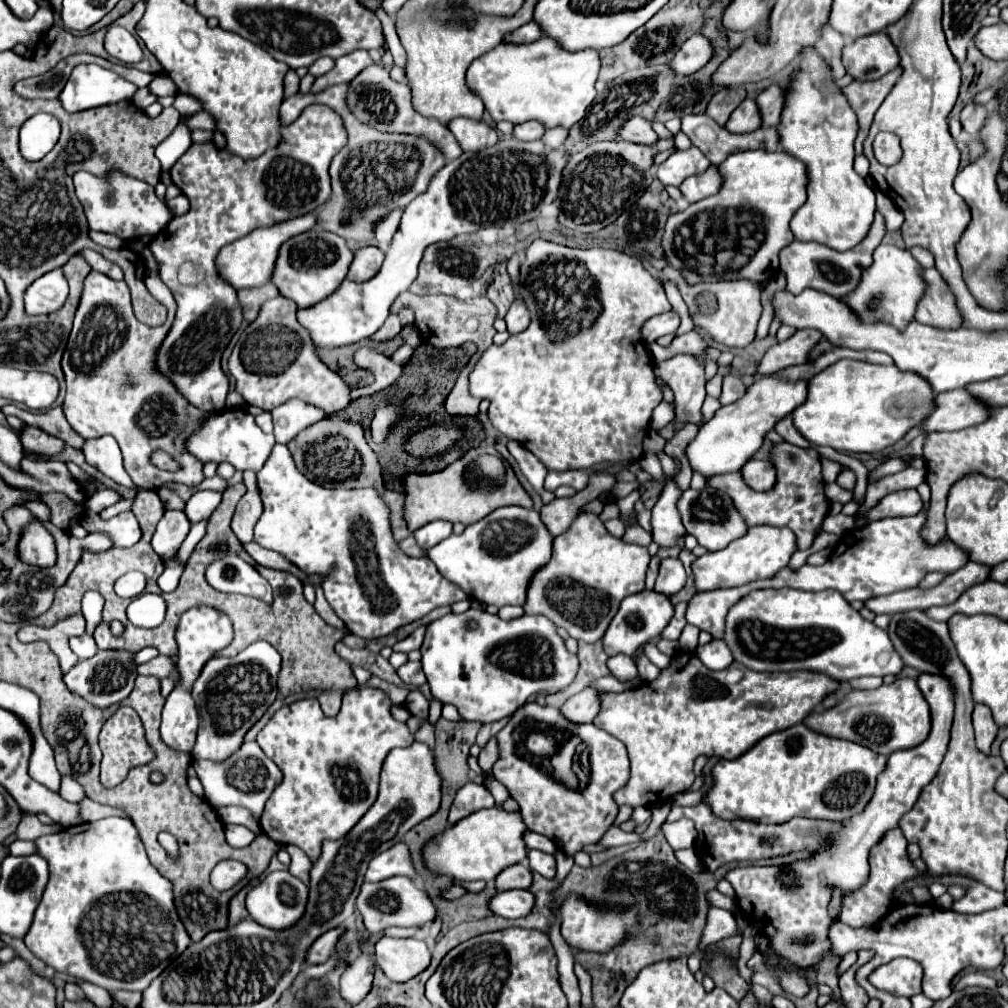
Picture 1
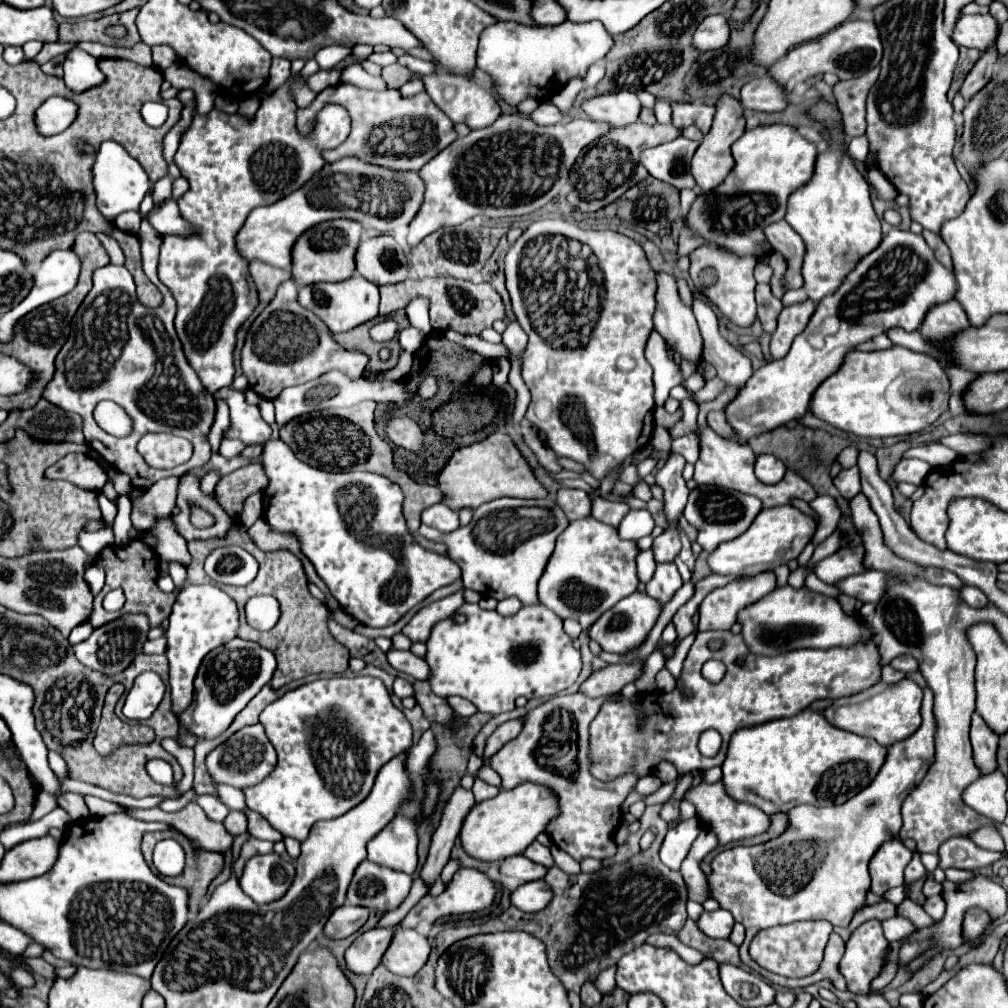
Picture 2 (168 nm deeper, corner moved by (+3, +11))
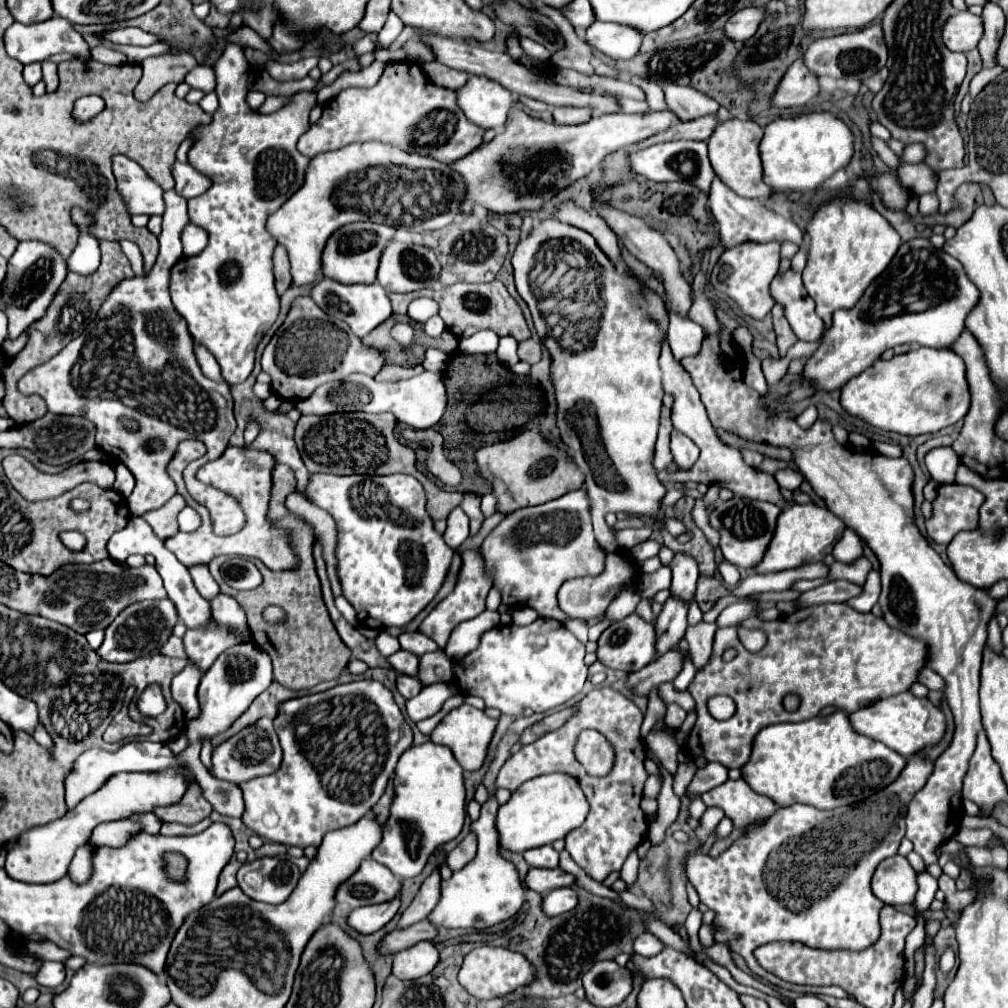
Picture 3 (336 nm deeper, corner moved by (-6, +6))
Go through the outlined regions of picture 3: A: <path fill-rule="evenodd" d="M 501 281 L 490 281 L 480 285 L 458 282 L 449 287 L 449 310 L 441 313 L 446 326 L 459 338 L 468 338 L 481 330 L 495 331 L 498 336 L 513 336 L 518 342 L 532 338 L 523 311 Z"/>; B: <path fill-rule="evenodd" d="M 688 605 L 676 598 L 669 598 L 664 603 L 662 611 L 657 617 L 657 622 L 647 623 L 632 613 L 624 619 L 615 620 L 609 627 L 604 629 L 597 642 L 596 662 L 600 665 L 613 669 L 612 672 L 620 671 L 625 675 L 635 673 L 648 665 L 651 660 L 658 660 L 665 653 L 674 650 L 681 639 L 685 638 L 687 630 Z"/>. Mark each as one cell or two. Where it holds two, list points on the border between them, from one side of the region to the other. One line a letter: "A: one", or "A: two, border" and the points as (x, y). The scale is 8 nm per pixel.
A: one
B: two, border (654, 624), (654, 641), (653, 658)

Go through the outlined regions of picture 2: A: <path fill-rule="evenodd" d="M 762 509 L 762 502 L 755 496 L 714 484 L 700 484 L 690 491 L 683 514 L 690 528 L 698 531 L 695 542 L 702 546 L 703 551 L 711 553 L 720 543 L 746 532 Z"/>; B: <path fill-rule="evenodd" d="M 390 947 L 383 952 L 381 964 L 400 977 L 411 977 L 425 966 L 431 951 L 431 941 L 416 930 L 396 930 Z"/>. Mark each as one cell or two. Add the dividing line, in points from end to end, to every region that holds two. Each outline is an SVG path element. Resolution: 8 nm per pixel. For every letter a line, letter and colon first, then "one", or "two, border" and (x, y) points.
A: one
B: one

